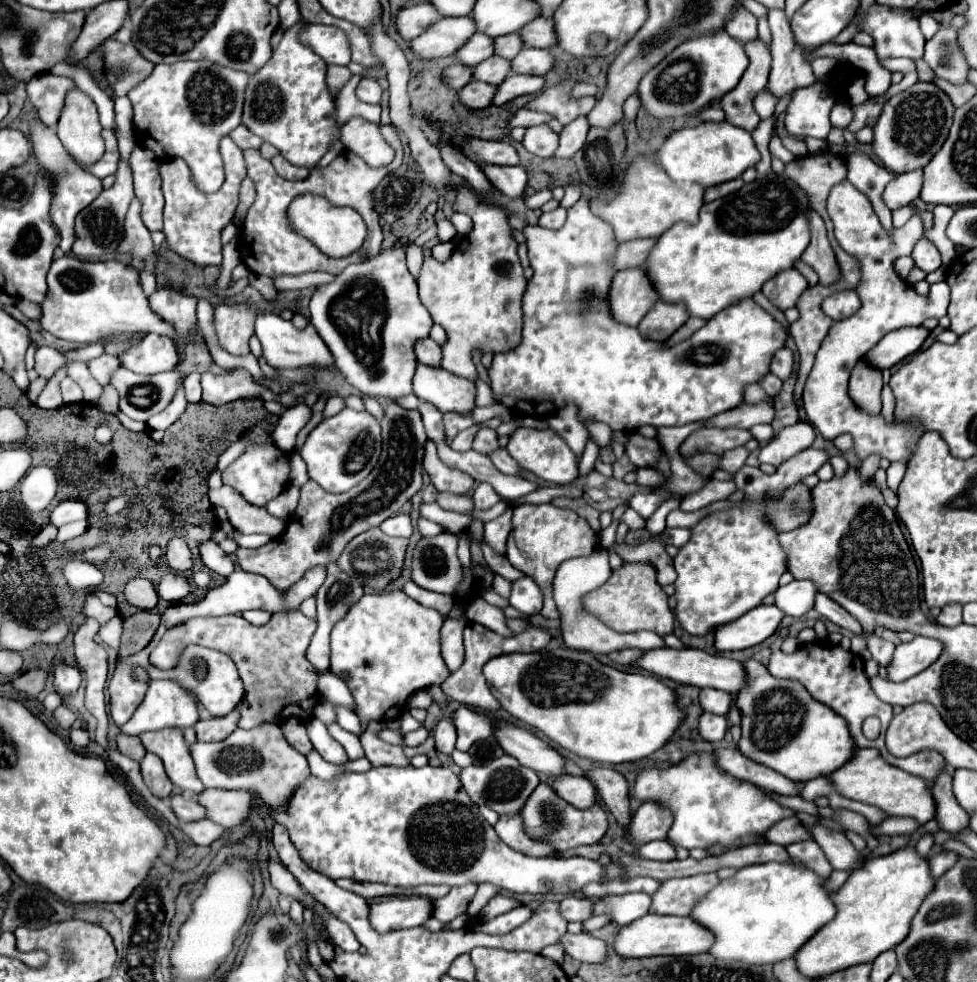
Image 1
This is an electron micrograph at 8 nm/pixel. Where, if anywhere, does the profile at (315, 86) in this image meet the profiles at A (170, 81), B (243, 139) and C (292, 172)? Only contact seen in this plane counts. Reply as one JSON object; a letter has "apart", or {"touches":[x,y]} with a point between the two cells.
{"A":{"touches":[244,99]},"B":{"touches":[253,132]},"C":{"touches":[292,163]}}

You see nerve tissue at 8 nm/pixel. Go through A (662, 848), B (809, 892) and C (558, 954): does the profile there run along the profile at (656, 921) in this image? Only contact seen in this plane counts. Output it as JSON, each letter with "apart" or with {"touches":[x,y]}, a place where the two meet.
{"A":"apart","B":{"touches":[704,928]},"C":"apart"}

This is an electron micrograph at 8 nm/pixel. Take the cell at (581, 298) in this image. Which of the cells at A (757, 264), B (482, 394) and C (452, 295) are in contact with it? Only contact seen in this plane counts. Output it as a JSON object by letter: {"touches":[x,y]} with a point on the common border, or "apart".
{"A":{"touches":[727,306]},"B":{"touches":[493,393]},"C":{"touches":[522,323]}}

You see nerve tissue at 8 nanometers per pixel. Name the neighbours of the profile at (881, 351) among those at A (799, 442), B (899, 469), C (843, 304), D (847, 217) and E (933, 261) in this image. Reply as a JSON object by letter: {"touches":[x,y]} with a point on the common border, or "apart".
{"A":"apart","B":"apart","C":"apart","D":{"touches":[886,334]},"E":"apart"}

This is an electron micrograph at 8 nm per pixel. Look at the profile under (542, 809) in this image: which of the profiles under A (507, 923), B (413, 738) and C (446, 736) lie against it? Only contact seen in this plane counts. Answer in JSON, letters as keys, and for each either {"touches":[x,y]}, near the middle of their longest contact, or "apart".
{"A":"apart","B":"apart","C":"apart"}

